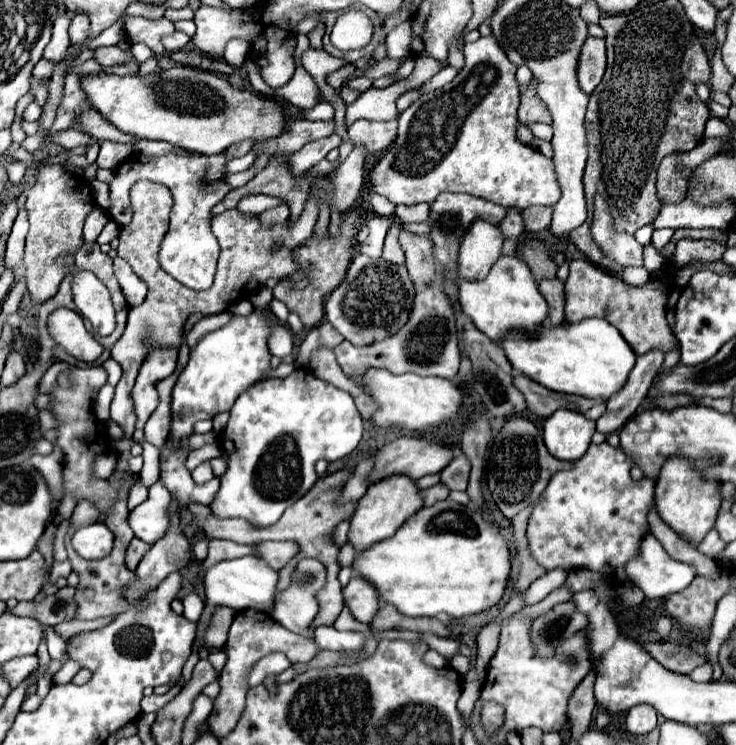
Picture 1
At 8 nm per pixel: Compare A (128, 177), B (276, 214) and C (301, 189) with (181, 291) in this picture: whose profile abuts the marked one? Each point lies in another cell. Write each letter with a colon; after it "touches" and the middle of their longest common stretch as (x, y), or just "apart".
A: touches (167, 232)
B: touches (271, 226)
C: touches (302, 211)

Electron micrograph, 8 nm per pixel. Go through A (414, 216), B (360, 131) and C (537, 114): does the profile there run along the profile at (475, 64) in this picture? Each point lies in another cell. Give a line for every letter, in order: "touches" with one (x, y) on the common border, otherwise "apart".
A: touches (413, 204)
B: touches (395, 136)
C: touches (518, 107)

